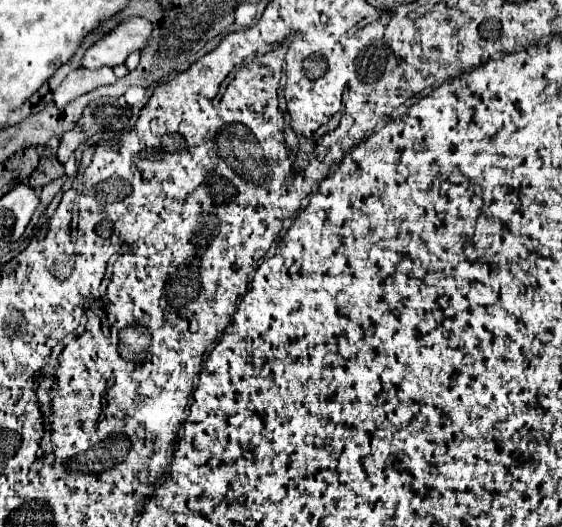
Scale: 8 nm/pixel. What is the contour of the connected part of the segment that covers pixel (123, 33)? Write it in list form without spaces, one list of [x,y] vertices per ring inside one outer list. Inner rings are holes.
[[[130,17],[116,31],[92,45],[84,53],[82,65],[86,69],[100,69],[104,65],[116,67],[124,63],[130,53],[142,51],[150,43],[152,31],[154,27],[150,25],[150,21],[142,17]]]

